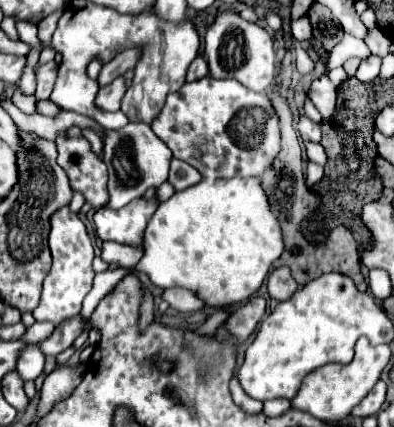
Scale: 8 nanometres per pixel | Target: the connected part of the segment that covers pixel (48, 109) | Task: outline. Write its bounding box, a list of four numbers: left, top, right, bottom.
[37,100,61,116]

